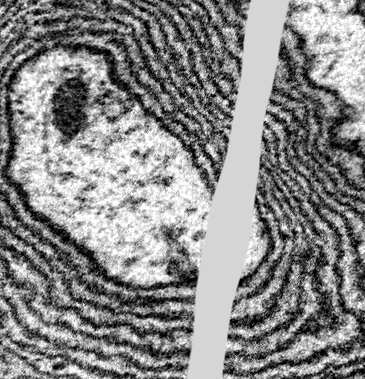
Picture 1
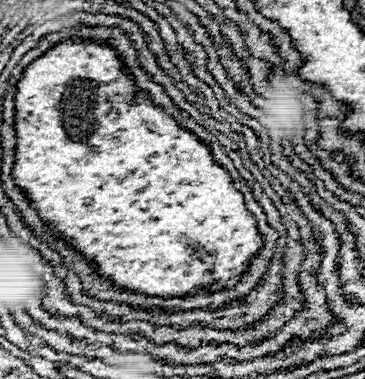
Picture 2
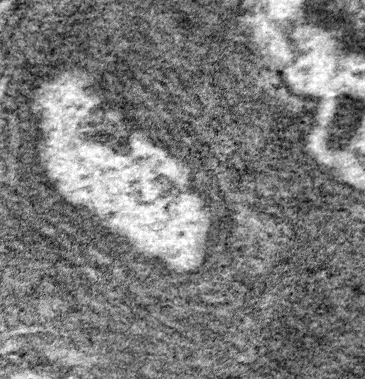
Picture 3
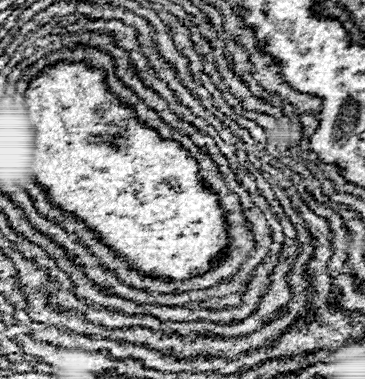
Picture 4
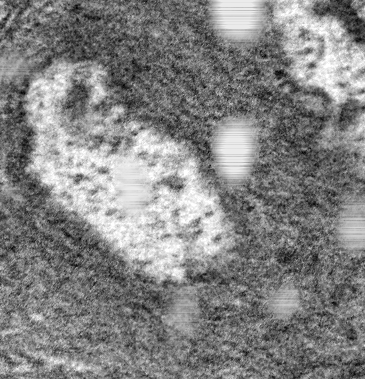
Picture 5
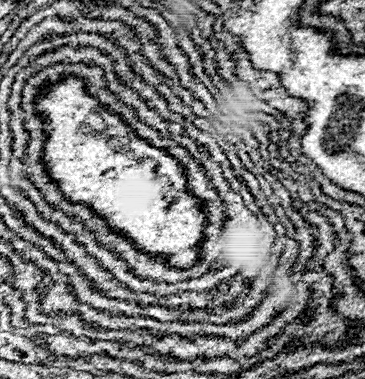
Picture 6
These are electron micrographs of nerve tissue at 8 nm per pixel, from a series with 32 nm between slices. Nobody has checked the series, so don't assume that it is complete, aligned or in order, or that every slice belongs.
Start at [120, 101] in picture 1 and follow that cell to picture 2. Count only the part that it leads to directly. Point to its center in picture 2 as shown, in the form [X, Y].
[120, 180]

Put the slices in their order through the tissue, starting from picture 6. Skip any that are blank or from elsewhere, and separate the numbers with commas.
6, 3, 4, 5, 1, 2

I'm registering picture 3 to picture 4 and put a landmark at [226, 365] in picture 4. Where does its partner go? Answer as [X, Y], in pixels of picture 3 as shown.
[226, 365]

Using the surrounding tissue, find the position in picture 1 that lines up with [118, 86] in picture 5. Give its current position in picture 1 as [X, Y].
[114, 85]

